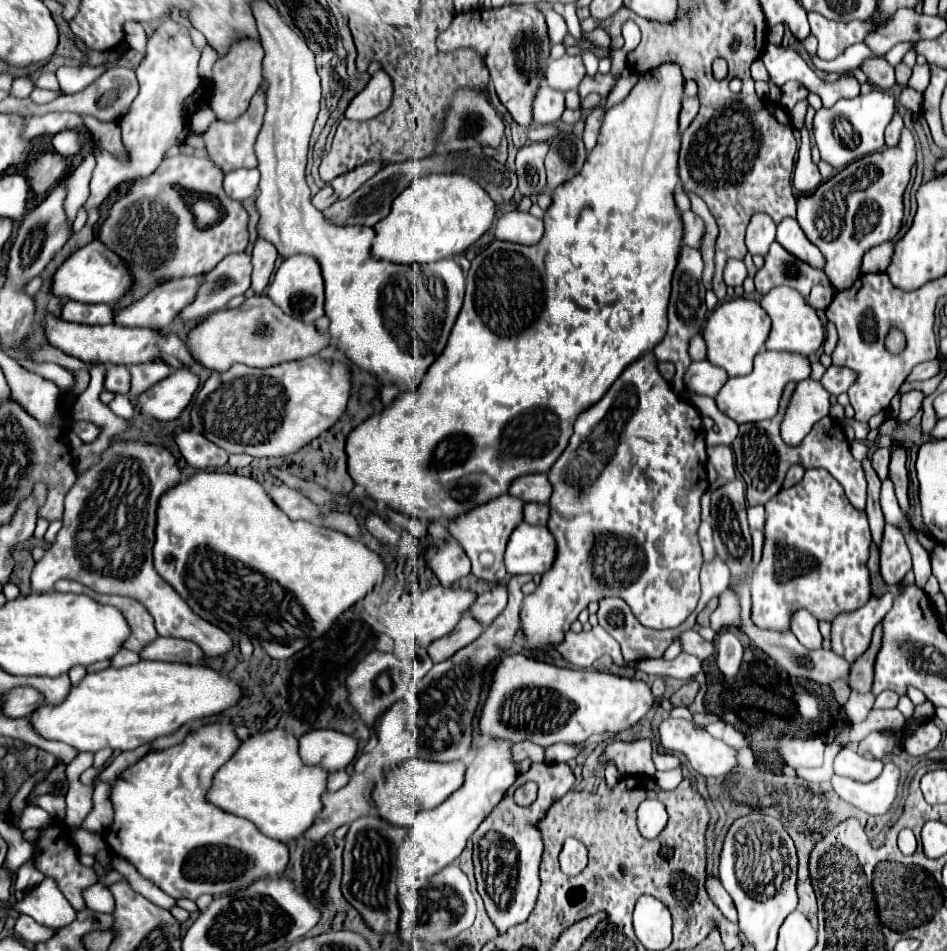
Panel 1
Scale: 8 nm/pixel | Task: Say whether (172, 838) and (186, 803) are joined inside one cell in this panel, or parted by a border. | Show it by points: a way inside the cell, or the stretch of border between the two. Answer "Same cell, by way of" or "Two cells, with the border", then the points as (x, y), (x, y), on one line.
Same cell, by way of (170, 816)

